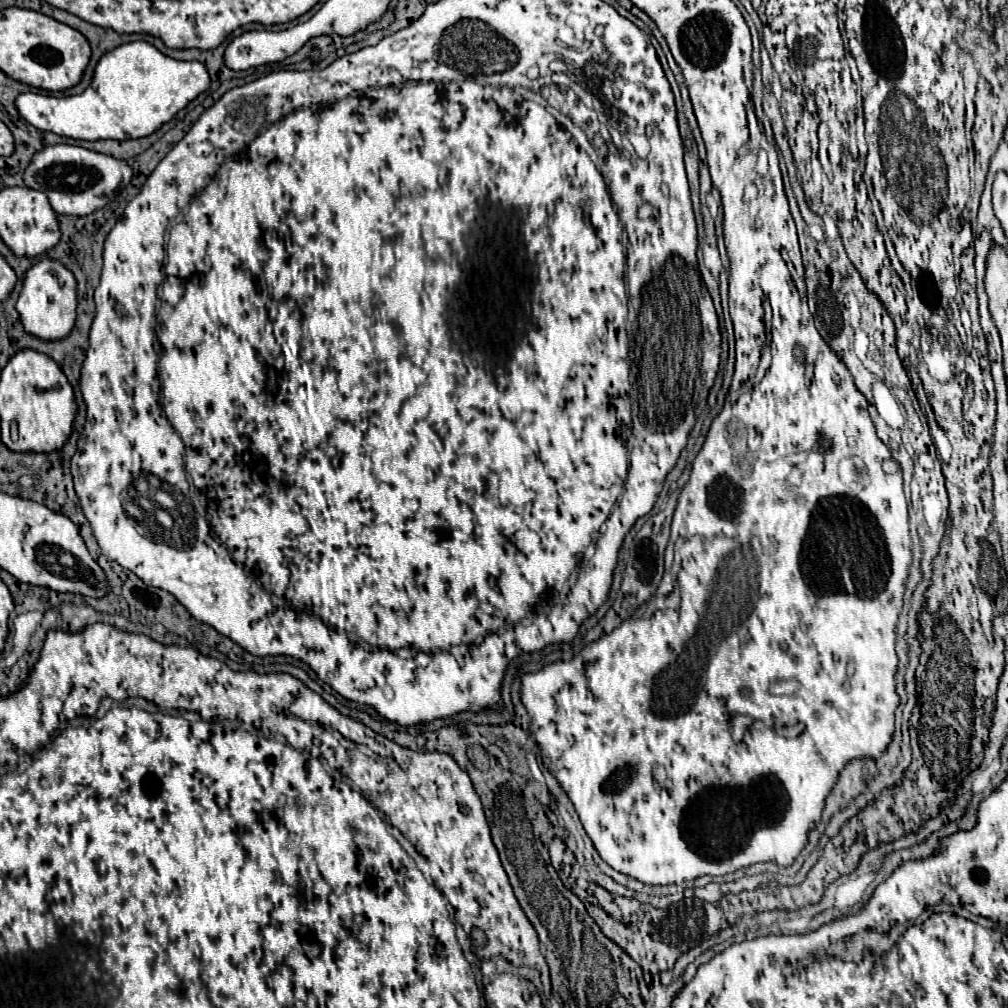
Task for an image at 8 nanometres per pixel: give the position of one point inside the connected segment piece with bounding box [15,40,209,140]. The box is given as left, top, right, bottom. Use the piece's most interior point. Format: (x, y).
(135, 89)

